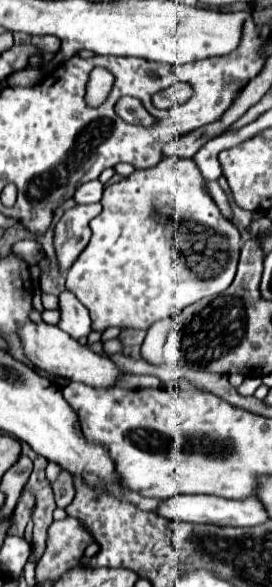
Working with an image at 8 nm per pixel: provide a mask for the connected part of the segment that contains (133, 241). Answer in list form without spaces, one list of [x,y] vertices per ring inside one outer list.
[[[168,156],[154,168],[134,170],[128,178],[104,188],[104,210],[90,222],[92,240],[66,276],[66,288],[90,310],[92,330],[104,332],[110,326],[148,330],[154,322],[176,316],[206,296],[222,294],[232,284],[242,248],[240,232],[220,214],[204,184],[192,158]]]

